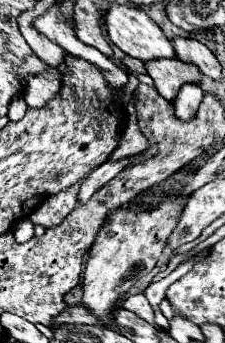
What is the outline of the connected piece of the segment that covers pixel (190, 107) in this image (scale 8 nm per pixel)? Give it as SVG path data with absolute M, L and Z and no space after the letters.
M183 85L183 89L179 89L177 97L171 101L173 111L179 119L189 119L193 117L193 113L197 113L197 105L203 101L203 89L199 85Z

